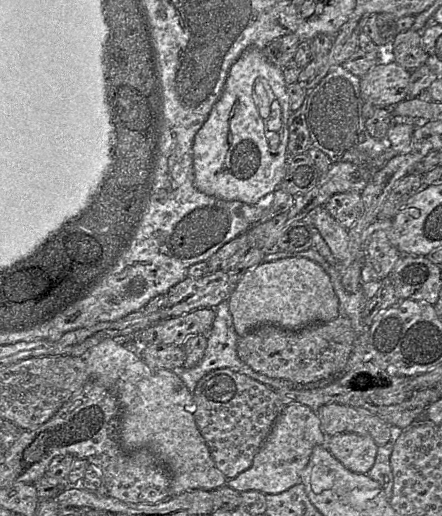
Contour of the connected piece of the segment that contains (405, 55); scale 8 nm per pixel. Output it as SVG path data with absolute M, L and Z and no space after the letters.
M409 29L399 32L391 43L393 61L412 72L425 64L422 32Z

